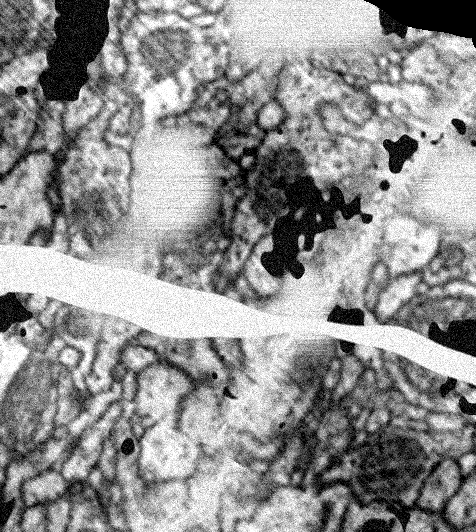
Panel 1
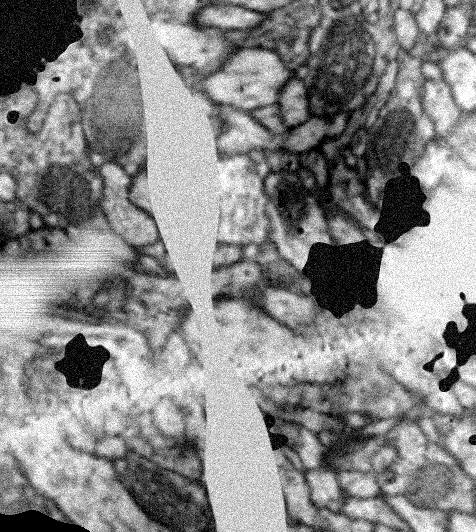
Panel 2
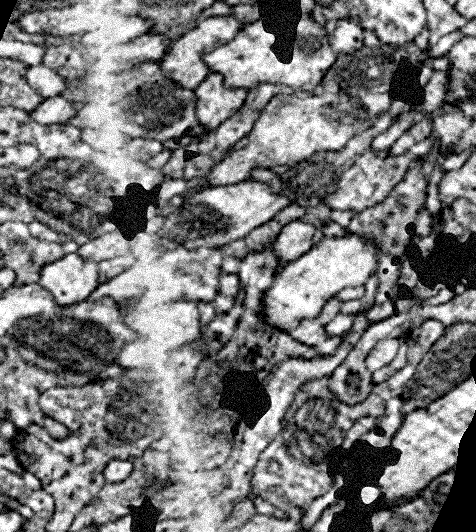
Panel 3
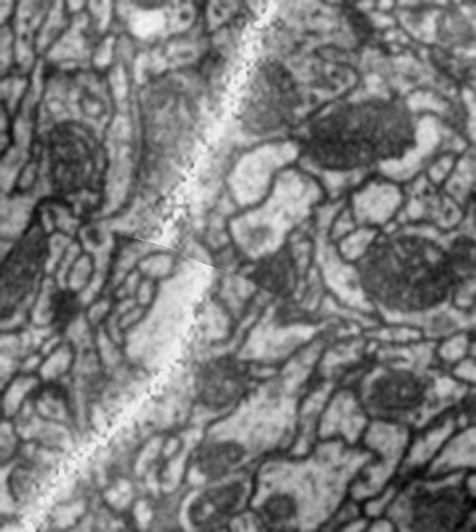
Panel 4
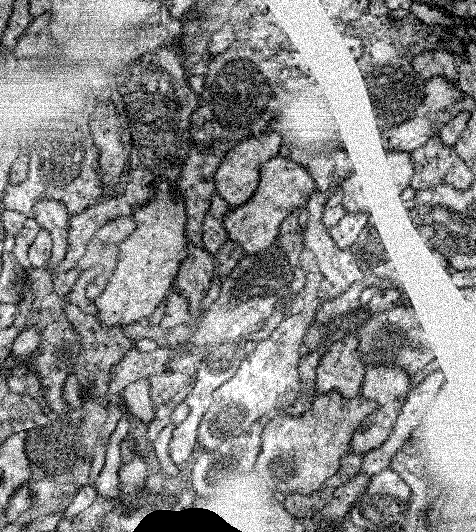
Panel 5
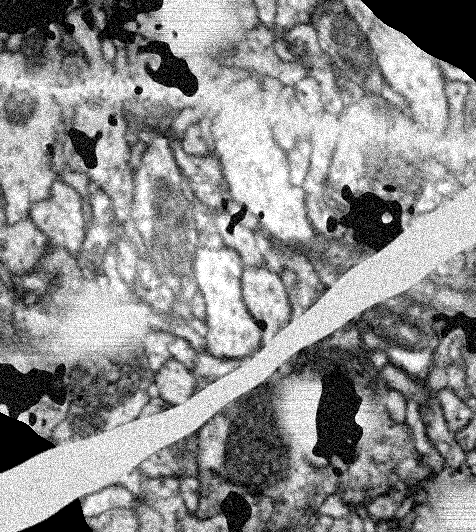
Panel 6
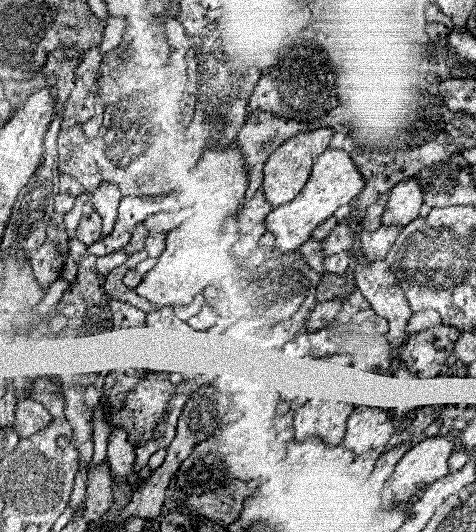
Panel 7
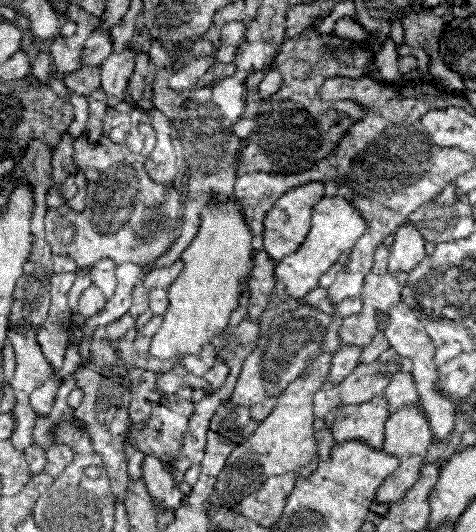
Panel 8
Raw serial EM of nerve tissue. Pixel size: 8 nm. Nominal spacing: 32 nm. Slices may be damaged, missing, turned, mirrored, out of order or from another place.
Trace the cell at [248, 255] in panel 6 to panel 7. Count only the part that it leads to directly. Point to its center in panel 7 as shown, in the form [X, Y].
[253, 219]

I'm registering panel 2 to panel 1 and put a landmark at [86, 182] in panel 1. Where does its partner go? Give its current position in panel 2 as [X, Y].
[13, 385]

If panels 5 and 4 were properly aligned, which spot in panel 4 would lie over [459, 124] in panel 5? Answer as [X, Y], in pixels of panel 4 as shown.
[447, 163]

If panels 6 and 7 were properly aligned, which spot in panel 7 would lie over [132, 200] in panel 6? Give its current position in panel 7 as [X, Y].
[274, 326]

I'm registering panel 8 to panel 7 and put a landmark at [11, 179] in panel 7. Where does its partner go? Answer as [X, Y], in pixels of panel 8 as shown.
[6, 270]

